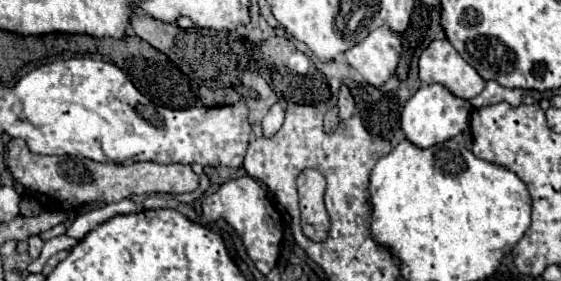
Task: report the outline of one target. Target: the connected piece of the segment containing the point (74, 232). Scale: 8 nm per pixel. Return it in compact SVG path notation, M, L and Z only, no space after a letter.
M124 199L124 201L118 201L118 203L110 203L110 205L104 205L96 211L88 211L88 213L82 213L78 215L66 229L66 235L68 237L74 237L74 239L84 239L94 227L98 227L100 223L116 217L116 215L128 215L128 213L136 213L140 211L142 205L130 201L130 199Z

